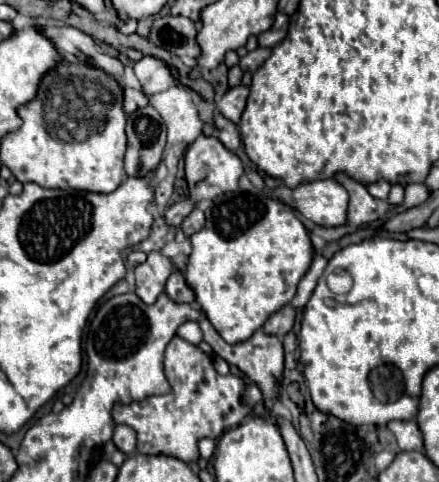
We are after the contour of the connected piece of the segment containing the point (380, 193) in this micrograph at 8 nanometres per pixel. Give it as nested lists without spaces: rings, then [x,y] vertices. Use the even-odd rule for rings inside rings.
[[[381,180],[379,182],[370,184],[367,187],[367,190],[373,197],[386,199],[390,192],[390,184],[384,180]]]

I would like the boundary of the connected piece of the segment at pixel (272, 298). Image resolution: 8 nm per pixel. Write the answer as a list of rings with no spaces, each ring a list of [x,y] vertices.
[[[227,192],[217,196],[205,208],[205,226],[191,238],[193,252],[189,254],[185,280],[195,292],[195,300],[205,312],[207,320],[219,332],[227,344],[239,344],[249,340],[267,318],[291,302],[297,292],[297,284],[307,272],[313,260],[313,246],[307,228],[295,218],[295,214],[279,202],[265,198],[263,192]]]

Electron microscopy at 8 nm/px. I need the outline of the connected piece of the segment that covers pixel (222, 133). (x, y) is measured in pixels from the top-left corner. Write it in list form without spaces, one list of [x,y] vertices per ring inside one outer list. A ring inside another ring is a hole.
[[[215,112],[215,126],[217,126],[217,138],[229,148],[229,150],[237,150],[241,146],[241,136],[239,136],[239,130],[237,126],[223,118],[219,112]]]

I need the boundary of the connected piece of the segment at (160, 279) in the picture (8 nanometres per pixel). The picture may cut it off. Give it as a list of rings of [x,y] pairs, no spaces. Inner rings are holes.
[[[149,252],[147,260],[135,268],[135,294],[145,302],[153,304],[165,290],[165,282],[173,272],[173,264],[161,252]]]

